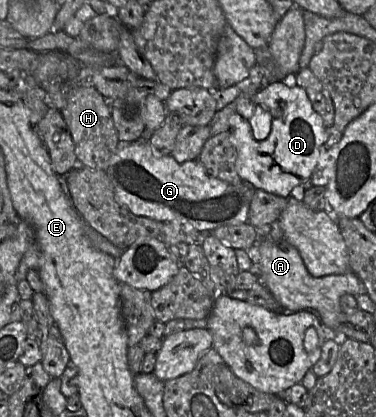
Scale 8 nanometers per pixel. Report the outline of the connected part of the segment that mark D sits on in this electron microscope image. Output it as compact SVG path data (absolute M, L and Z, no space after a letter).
M292 79L283 81L270 82L263 89L259 90L254 96L252 104L252 115L256 112L257 107L268 111L271 115L271 131L265 140L256 140L251 131L249 120L235 112L230 117L230 135L231 142L236 150L237 159L235 163L236 171L242 181L254 189L260 189L265 192L275 194L284 198L291 196L292 190L303 184L309 179L317 167L320 158L327 151L327 133L323 119L313 109L311 102L302 87L296 86Z

